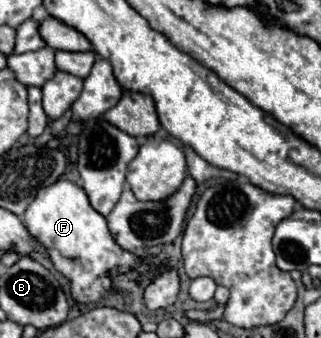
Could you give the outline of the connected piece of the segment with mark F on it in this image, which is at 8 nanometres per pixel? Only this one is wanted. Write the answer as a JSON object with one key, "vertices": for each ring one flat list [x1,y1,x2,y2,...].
{"vertices":[[60,179,54,185,50,185,48,189,40,189,40,193,34,197,34,201,28,205,26,213,24,213,24,225,30,231,32,237,36,237,48,253,48,259,54,263,54,267,70,279,72,285,72,297,80,303,94,303,98,301,102,295,110,293,110,279,106,277,108,269,120,269,120,271,128,271,132,267,136,267,136,257,130,255,128,251,122,251,114,237,108,233,106,227,106,219,96,213,88,201,88,195,84,193,82,187,78,187,76,183,68,181,68,179]]}

